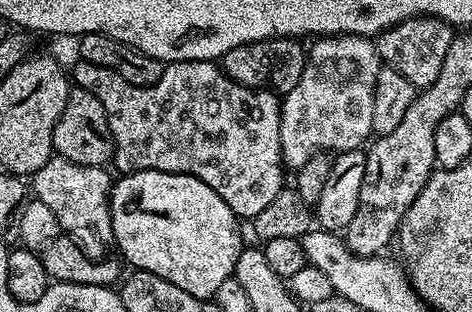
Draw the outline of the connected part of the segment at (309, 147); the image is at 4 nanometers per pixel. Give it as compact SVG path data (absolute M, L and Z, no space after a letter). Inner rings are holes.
M322 36L314 39L312 43L313 45L311 43L308 45L307 63L299 82L295 82L293 89L284 93L281 100L281 159L286 169L289 170L302 168L312 156L317 156L321 152L340 154L360 149L374 135L371 113L375 111L375 82L379 78L379 70L383 67L383 61L381 55L377 52L376 43L368 36Z

